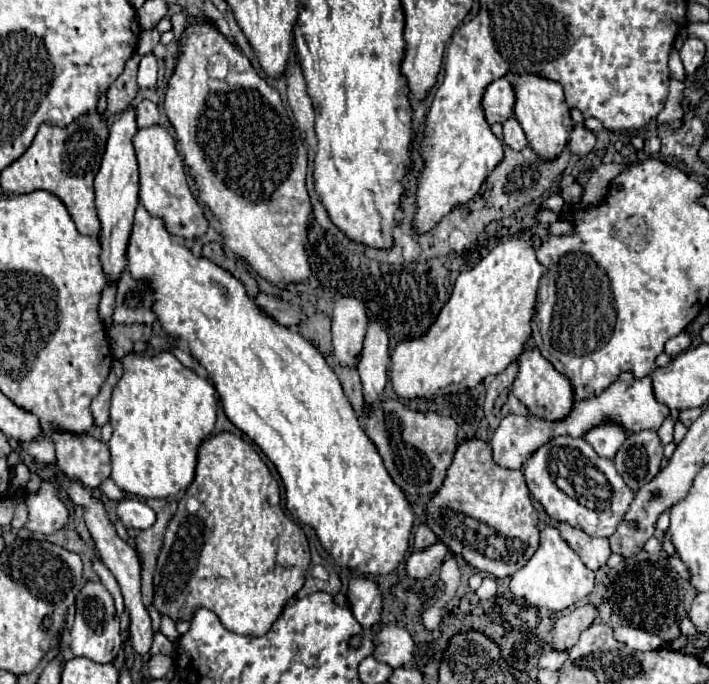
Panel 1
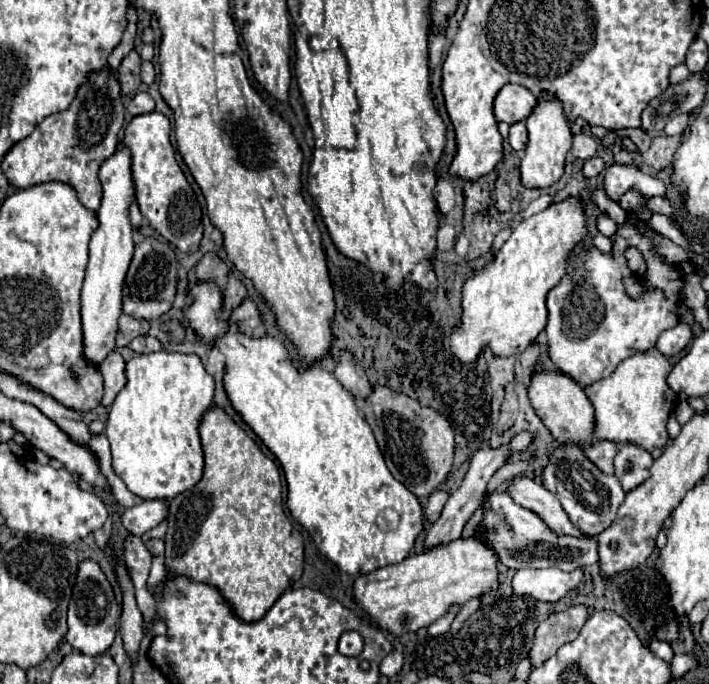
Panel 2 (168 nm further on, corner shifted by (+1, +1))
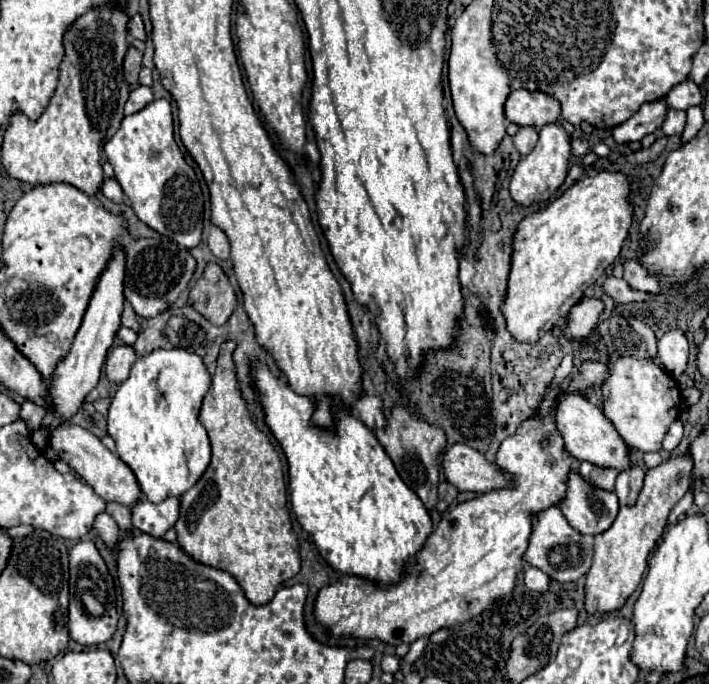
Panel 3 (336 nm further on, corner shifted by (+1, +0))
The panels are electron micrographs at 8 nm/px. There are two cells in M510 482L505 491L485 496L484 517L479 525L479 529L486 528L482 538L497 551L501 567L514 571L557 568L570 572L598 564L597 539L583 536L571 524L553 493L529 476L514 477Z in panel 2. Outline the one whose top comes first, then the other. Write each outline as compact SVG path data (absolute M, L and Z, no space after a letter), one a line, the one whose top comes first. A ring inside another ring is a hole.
M525 475L514 477L510 482L505 492L511 496L511 500L537 513L554 533L583 537L581 531L571 524L555 495L545 489L543 484L536 483L533 478Z
M505 491L485 496L483 505L485 512L479 529L486 528L482 538L497 551L501 567L511 568L514 571L523 568L557 568L563 572L570 572L575 569L585 570L593 564L598 564L596 538L554 533L537 513L517 505Z

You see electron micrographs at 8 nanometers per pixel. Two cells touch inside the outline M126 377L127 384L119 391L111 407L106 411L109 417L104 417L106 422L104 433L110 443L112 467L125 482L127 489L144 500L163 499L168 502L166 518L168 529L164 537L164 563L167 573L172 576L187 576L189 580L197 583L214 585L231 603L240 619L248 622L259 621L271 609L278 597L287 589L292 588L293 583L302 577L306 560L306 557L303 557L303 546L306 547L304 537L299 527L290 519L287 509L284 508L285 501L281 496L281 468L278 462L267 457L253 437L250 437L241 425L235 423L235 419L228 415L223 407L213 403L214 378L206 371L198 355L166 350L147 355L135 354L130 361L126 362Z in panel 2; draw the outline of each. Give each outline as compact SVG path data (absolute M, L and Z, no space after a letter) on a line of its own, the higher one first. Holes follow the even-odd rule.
M157 351L149 354L135 354L126 362L127 384L115 399L104 417L105 436L110 443L112 467L129 491L144 500L171 500L176 495L193 489L202 479L204 451L200 439L201 416L214 405L215 385L203 362L195 354L172 351Z
M212 405L207 408L207 411L201 416L201 424L199 427L200 439L202 441L204 451L204 469L202 479L200 479L193 489L189 489L180 495L176 495L175 498L168 500L168 514L167 524L168 529L164 537L165 551L164 551L164 563L167 573L176 576L187 576L189 580L197 583L207 583L208 585L214 585L225 599L231 603L237 616L243 621L253 622L259 621L266 615L267 611L271 609L271 606L277 601L278 597L292 588L295 581L300 579L301 574L304 572L304 564L306 557L303 557L303 546L306 547L304 537L300 533L299 527L293 523L290 519L287 509L284 508L285 501L282 498L282 485L281 485L281 468L278 462L267 457L261 450L261 447L247 434L247 431L241 427L241 425L235 423L235 419L228 415L223 407Z

